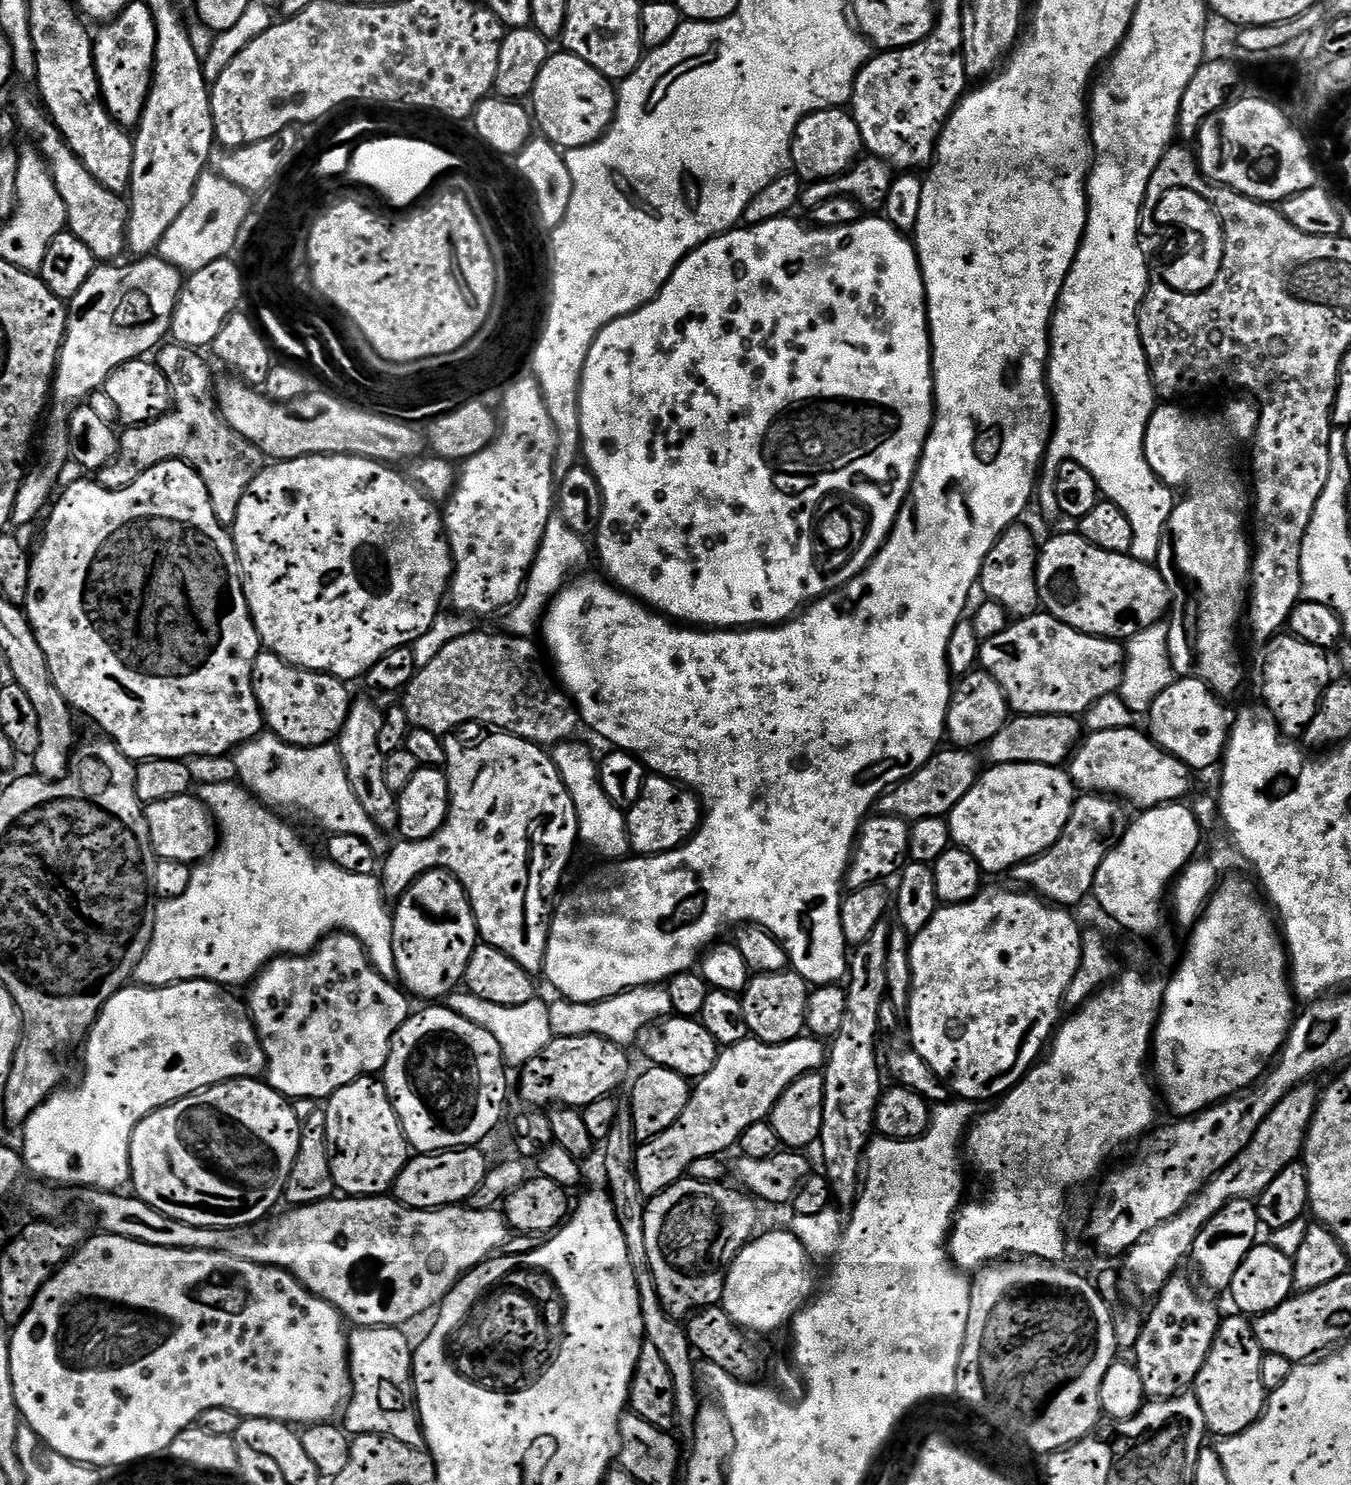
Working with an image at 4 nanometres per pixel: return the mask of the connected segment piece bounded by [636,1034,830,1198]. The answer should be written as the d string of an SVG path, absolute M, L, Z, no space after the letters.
M811 1034L800 1036L797 1040L781 1044L767 1044L755 1038L738 1042L734 1046L724 1048L719 1053L712 1069L704 1077L695 1081L692 1097L688 1099L686 1110L674 1122L674 1126L666 1129L661 1136L643 1141L636 1149L636 1177L638 1186L646 1198L651 1198L666 1190L671 1184L685 1179L692 1163L707 1156L719 1157L727 1148L735 1149L740 1143L742 1134L750 1130L750 1126L765 1123L771 1117L774 1106L782 1098L782 1094L798 1078L816 1074L823 1069L829 1056L829 1049L823 1039Z

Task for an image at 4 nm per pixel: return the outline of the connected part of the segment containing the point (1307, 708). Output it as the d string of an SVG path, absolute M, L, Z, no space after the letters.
M1291 634L1273 636L1267 641L1266 648L1268 661L1264 664L1263 703L1285 733L1299 733L1314 718L1320 699L1334 679L1332 664L1328 661L1329 653L1318 646L1310 646L1310 642L1302 642Z

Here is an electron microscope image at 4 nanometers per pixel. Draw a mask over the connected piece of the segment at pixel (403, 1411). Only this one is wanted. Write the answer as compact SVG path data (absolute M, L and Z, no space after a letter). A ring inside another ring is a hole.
M353 1327L348 1332L348 1369L352 1375L352 1396L342 1413L342 1427L345 1432L353 1437L358 1436L393 1436L398 1442L406 1442L406 1446L423 1449L425 1447L424 1434L420 1427L420 1414L416 1411L414 1389L412 1387L412 1354L414 1351L413 1341L408 1341L408 1336L403 1327L399 1328L358 1328Z

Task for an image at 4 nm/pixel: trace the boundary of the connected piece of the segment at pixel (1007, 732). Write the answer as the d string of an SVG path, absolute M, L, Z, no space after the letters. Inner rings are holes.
M1013 715L994 734L994 738L986 746L987 763L998 764L1041 764L1042 766L1064 766L1071 761L1072 753L1076 751L1082 740L1080 732L1081 721L1075 716L1021 716Z

